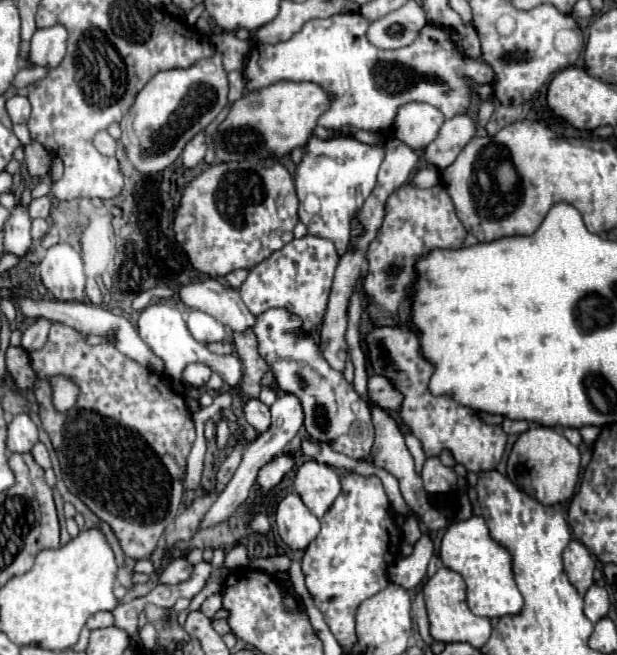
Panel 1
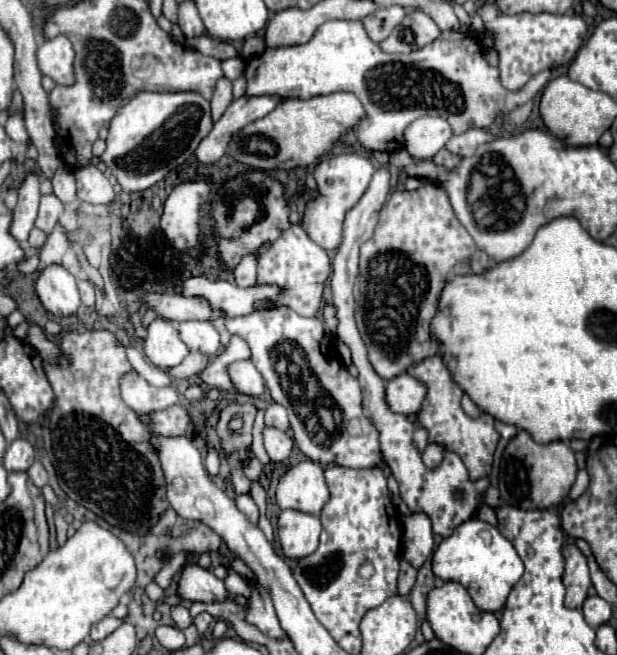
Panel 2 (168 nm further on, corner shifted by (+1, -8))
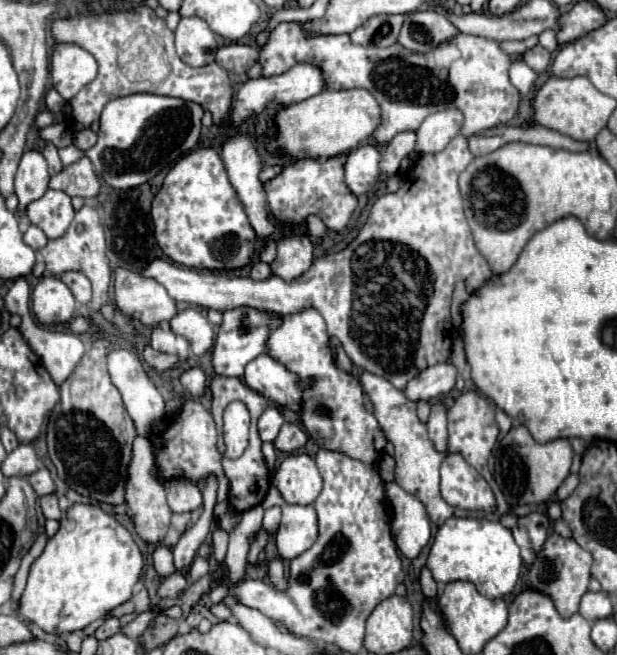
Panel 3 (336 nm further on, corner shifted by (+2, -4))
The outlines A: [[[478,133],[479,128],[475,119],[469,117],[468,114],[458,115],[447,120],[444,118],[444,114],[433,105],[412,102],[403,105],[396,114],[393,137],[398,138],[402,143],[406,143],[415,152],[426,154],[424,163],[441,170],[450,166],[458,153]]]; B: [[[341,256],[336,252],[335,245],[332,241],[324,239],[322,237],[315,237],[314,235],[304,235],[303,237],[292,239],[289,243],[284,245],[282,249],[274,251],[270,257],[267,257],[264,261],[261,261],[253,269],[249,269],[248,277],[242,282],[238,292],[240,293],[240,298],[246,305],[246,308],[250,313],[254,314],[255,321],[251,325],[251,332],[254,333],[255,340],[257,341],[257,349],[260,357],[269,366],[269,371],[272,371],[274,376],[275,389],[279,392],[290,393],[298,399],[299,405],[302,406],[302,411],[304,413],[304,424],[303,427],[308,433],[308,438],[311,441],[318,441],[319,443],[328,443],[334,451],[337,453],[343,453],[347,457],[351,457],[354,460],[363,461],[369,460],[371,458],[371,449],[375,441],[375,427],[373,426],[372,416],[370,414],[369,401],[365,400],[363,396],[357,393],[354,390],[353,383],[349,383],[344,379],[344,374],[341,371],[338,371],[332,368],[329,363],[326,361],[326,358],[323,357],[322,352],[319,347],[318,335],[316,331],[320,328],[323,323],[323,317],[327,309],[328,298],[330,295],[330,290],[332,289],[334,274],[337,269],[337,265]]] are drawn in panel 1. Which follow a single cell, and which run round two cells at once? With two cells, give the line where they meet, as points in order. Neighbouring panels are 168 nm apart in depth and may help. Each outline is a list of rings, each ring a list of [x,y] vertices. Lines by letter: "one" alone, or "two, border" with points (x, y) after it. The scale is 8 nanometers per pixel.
A: two, border (446, 119), (437, 135), (423, 151)
B: two, border (255, 316), (271, 306), (284, 306), (301, 318), (302, 325), (307, 332), (315, 333)

